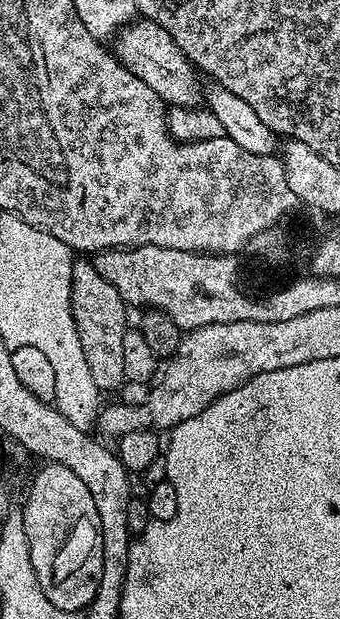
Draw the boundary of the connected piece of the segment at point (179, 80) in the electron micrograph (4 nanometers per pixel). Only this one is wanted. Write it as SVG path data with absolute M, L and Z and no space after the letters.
M135 19L123 24L112 41L112 52L136 79L144 79L148 87L160 94L162 100L172 107L198 107L204 101L204 88L199 70L187 59L184 51L174 42L172 35L160 27L160 23Z

